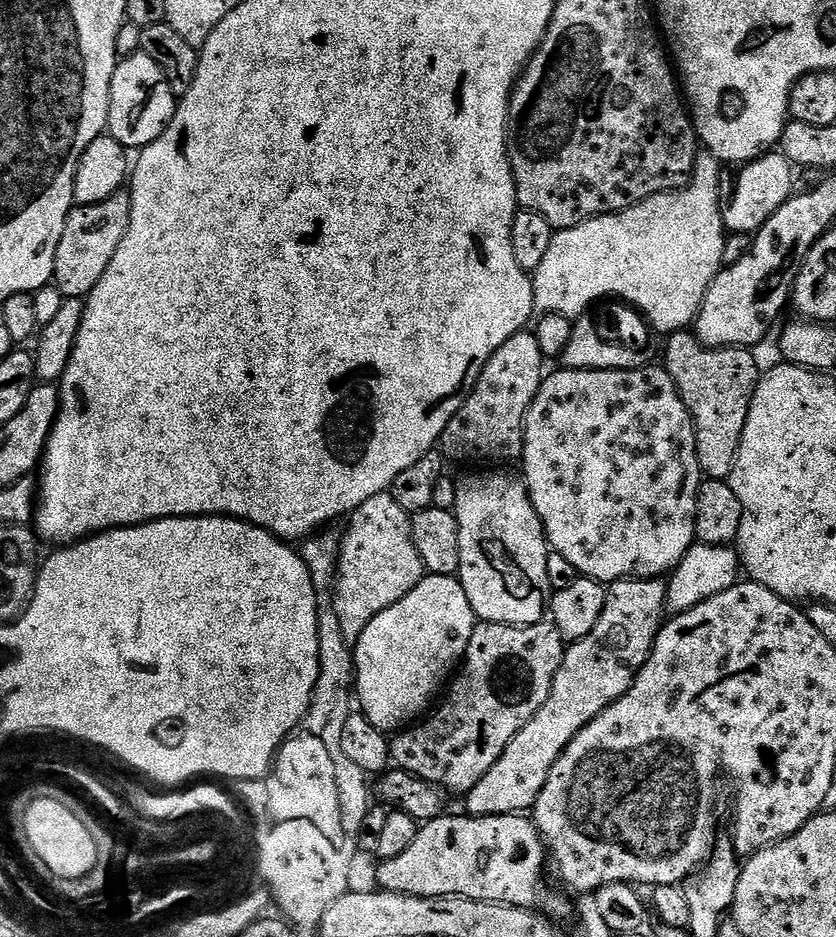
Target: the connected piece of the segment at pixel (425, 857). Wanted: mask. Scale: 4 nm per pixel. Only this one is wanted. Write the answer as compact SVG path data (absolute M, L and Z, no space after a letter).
M443 814L435 820L425 823L421 827L420 832L414 838L414 843L405 850L403 854L398 854L398 858L390 858L389 860L379 861L380 869L376 872L376 880L381 889L386 892L397 892L403 896L421 896L422 898L434 898L435 896L465 896L471 900L485 900L491 904L512 904L515 908L527 908L535 910L545 917L557 918L567 910L568 904L556 892L544 888L540 892L540 867L546 864L546 849L544 841L540 839L540 832L536 829L535 823L527 815L517 814L515 816L469 816L461 814L461 816L449 816Z

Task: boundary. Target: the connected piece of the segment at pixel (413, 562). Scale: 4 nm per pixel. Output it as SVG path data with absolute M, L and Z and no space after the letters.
M388 492L366 498L348 522L348 533L343 533L340 542L332 608L338 614L342 634L349 642L355 642L382 610L406 598L424 580L426 569L412 541L410 513L402 510Z

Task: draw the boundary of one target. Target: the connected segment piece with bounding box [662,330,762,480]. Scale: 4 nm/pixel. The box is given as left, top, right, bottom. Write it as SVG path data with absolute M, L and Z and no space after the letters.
M688 330L673 332L667 340L668 345L662 348L662 367L670 374L677 394L692 415L700 471L709 480L728 480L762 368L756 365L749 349L706 348Z

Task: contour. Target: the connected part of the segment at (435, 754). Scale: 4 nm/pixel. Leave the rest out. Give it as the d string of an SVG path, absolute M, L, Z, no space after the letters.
M551 622L527 626L477 623L464 651L463 661L454 679L447 685L448 697L439 701L440 709L436 713L433 711L427 718L405 727L391 737L391 763L397 769L408 772L426 783L439 786L448 794L466 794L474 790L474 786L482 782L490 766L498 762L506 746L510 746L512 739L524 729L526 722L530 722L530 718L538 714L542 702L546 702L550 686L554 682L554 674L558 674L558 666L565 651L566 641Z

